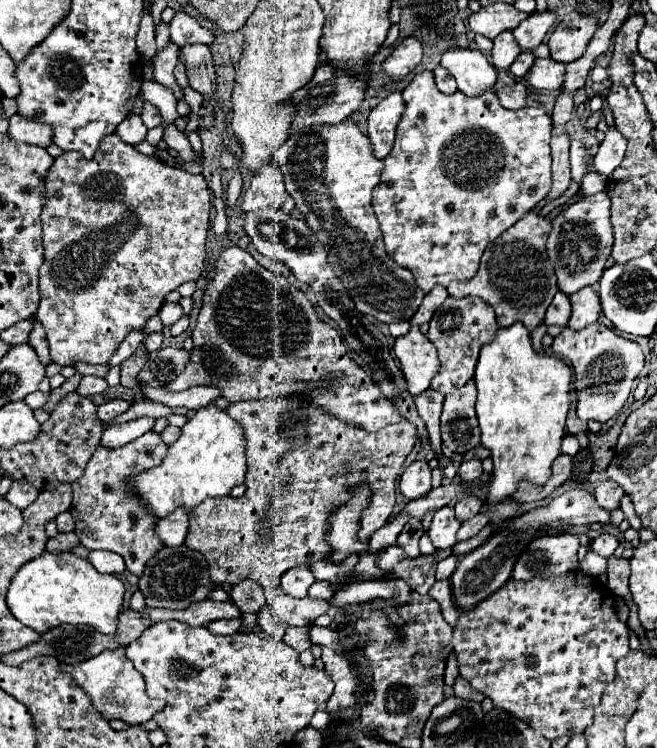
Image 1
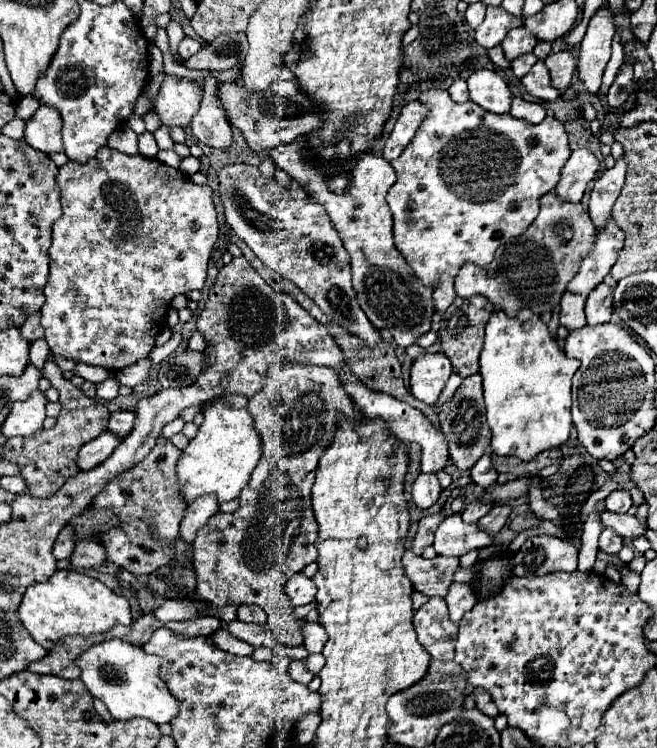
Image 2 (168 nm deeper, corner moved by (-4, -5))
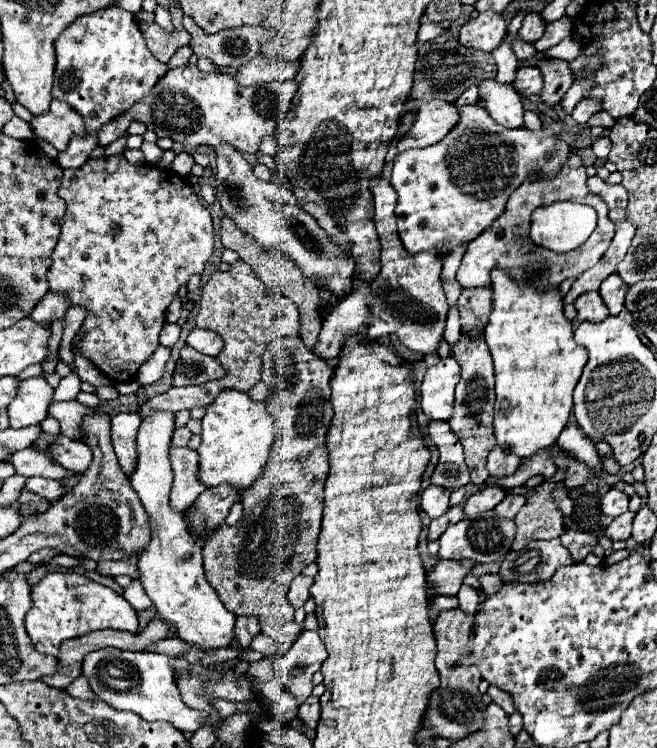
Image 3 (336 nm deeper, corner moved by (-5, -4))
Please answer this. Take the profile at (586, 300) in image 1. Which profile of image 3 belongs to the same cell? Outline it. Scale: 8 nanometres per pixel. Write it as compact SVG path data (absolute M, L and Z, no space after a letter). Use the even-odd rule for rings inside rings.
M611 274L609 278L603 280L603 284L599 288L599 294L603 296L611 316L617 316L623 310L627 290L629 290L629 284L625 284L617 274Z

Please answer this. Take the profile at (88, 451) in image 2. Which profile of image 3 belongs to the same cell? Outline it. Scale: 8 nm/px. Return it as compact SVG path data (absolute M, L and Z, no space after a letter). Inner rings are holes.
M57 436L47 450L63 468L69 468L77 474L85 472L85 468L91 464L91 448L83 442L69 440L67 436Z

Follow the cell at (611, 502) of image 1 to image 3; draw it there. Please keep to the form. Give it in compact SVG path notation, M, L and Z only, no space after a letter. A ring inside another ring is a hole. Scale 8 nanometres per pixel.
M611 488L603 498L601 498L601 510L607 516L621 516L623 512L627 512L627 504L629 504L629 496L617 488Z

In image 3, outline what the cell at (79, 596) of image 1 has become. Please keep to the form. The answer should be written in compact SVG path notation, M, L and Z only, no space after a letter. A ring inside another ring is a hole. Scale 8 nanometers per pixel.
M65 572L65 574L47 574L35 588L31 588L31 610L25 618L27 634L41 654L51 654L59 658L59 646L65 640L89 634L93 630L125 630L137 632L137 612L131 604L113 592L111 588L89 580L87 576Z

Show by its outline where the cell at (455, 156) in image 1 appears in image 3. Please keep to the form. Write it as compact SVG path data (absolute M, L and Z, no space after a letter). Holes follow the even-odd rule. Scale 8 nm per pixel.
M477 104L463 106L459 108L459 112L461 112L459 124L441 142L421 150L401 152L395 158L391 186L399 196L395 206L397 230L403 246L411 254L419 254L427 250L445 256L451 250L459 248L461 244L469 244L501 216L507 198L523 184L527 176L537 174L542 178L556 176L561 169L561 164L569 157L570 148L567 142L557 138L549 128L541 128L537 132L527 128L517 128L517 130L503 128L495 124L489 112L485 108L479 108Z

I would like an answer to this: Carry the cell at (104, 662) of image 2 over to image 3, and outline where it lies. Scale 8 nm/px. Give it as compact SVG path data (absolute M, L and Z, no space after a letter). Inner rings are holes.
M103 648L89 652L83 660L83 676L99 700L117 710L129 710L145 720L165 720L181 732L195 732L201 728L207 712L193 710L181 700L173 658L153 652L129 652L119 648Z

